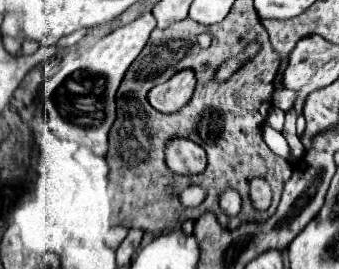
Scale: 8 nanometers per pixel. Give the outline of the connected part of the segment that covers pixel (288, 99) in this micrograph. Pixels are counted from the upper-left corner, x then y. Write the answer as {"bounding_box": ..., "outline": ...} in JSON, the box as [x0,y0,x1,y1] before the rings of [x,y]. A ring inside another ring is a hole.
{"bounding_box":[273,88,295,112],"outline":[[[281,88],[279,92],[275,90],[275,94],[273,94],[273,104],[275,104],[277,108],[281,108],[283,112],[289,112],[291,106],[293,106],[293,102],[295,102],[295,92],[291,92],[291,90],[287,90],[287,88]]]}

